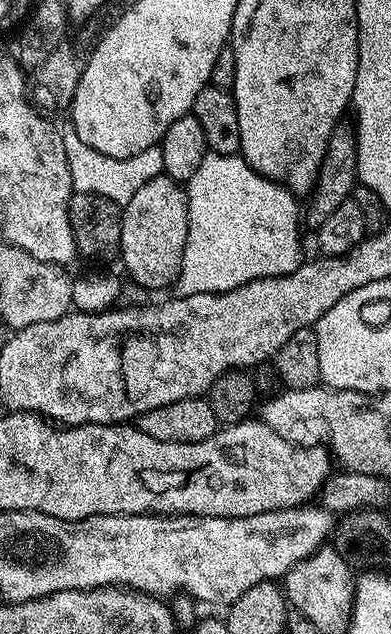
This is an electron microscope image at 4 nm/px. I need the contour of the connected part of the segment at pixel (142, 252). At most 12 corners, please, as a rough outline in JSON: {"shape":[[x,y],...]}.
{"shape":[[150,179],[123,205],[119,260],[144,289],[180,275],[185,186]]}

